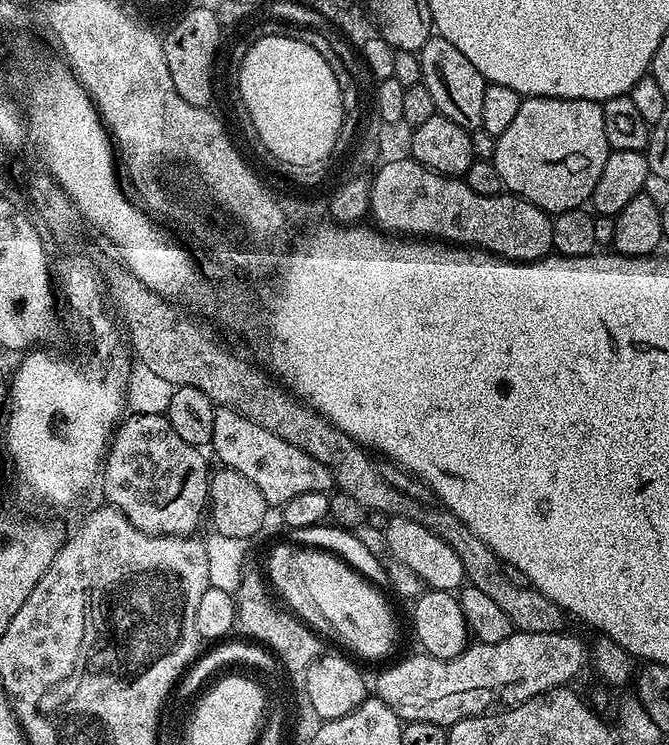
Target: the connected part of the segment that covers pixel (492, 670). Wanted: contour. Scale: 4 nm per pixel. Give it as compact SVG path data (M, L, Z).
M561 630L558 632L547 632L546 634L534 634L533 632L517 632L513 631L512 634L508 635L506 638L498 643L473 643L468 645L464 649L462 654L456 655L452 659L444 660L434 658L425 652L417 652L418 654L410 656L394 666L386 669L384 672L380 673L375 684L374 680L374 692L377 699L385 701L388 706L394 711L394 714L399 716L403 723L412 723L414 721L418 722L434 722L435 725L442 725L444 727L452 727L457 722L465 720L467 717L483 715L487 713L490 709L497 706L515 706L521 704L524 701L528 701L534 696L540 696L546 690L554 690L555 688L563 688L565 686L571 685L572 679L579 674L584 668L584 663L589 663L590 660L590 648L583 644L574 633L568 632L569 630Z

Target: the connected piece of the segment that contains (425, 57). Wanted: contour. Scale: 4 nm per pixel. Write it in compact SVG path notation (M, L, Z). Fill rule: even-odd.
M433 34L420 47L420 78L425 88L434 100L437 113L450 122L458 122L458 126L469 130L480 128L482 122L482 94L484 93L485 79L473 64L456 49L451 42L446 42L439 34Z

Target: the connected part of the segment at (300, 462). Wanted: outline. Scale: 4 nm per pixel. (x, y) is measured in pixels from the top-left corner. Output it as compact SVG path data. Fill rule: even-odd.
M216 409L210 448L216 451L223 467L238 470L242 478L250 478L250 482L262 490L262 498L266 498L270 506L282 506L290 502L290 498L298 498L298 494L328 492L334 484L333 469L322 466L322 462L310 458L310 454L302 454L298 446L282 442L282 438L270 434L270 430L262 430L262 426L243 420L234 410Z

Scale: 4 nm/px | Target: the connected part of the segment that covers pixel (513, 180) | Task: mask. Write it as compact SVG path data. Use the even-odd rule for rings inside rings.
M530 96L521 99L518 106L518 114L514 117L514 122L502 134L496 137L496 149L492 155L491 162L497 168L498 175L503 187L513 196L521 196L524 200L529 200L534 206L541 208L543 212L555 214L565 212L571 208L579 208L587 205L592 199L592 191L598 182L598 174L602 174L602 166L606 166L606 158L609 154L608 143L606 142L606 122L602 122L602 107L594 100L567 100L566 98L550 98L549 96Z

